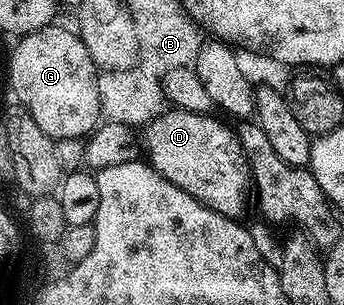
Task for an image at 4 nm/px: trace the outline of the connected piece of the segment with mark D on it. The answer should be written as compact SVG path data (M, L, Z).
M168 108L161 116L147 123L141 134L141 142L145 147L145 158L149 165L165 180L177 184L181 192L189 192L201 204L205 204L213 212L226 218L242 219L243 209L247 206L247 194L252 193L251 166L247 163L247 153L239 142L239 135L223 122L211 118L210 113L198 114L178 108Z

